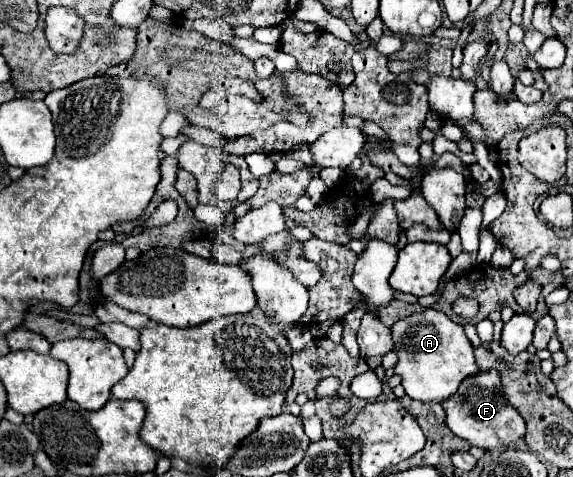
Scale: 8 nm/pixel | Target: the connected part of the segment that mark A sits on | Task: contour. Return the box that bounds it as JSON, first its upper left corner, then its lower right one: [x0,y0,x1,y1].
[392,308,480,402]

